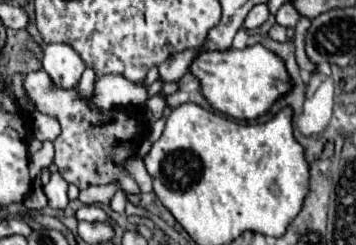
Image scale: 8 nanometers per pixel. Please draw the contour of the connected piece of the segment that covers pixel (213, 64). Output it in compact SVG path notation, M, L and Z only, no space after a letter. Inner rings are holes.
M263 45L245 49L229 47L225 51L201 51L193 59L189 73L199 79L201 93L207 103L233 119L257 119L259 115L267 113L267 109L291 87L283 61Z

